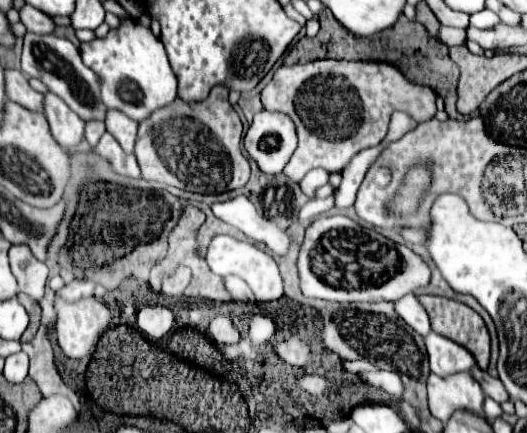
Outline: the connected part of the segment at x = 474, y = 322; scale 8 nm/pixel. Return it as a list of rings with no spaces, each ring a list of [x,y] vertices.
[[[421,295],[419,301],[431,317],[433,331],[469,349],[471,355],[477,359],[477,365],[487,371],[491,339],[481,315],[463,303],[445,297]]]

